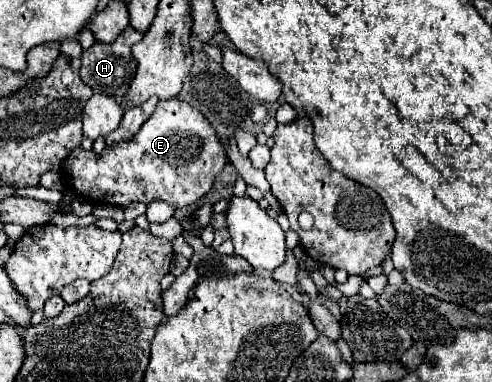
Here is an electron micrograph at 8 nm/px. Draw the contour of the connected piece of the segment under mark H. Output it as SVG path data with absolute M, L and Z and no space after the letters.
M129 25L113 43L93 43L81 55L81 79L95 93L109 95L109 97L123 97L135 77L135 71L137 71L137 61L131 53L131 45L137 43L139 39L141 39L141 31L137 31Z

